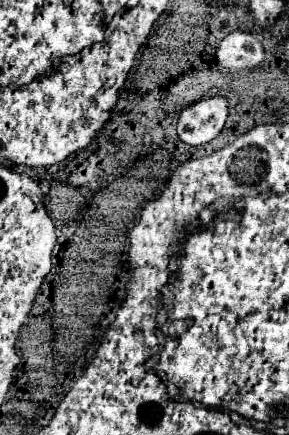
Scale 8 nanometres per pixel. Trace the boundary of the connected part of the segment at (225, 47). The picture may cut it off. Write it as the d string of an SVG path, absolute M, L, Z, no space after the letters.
M231 32L220 42L215 58L224 68L250 70L264 60L264 48L252 34Z

